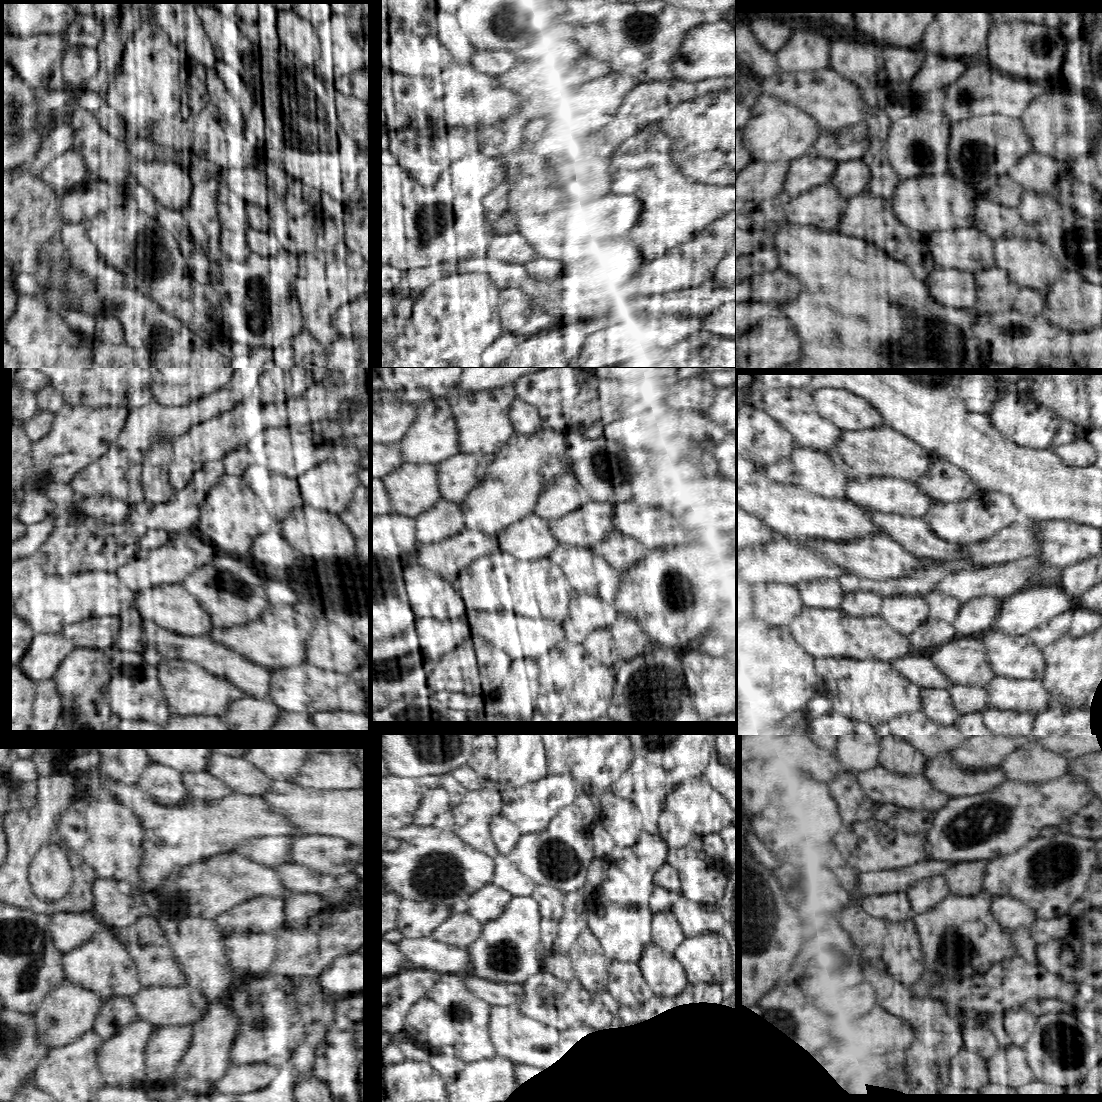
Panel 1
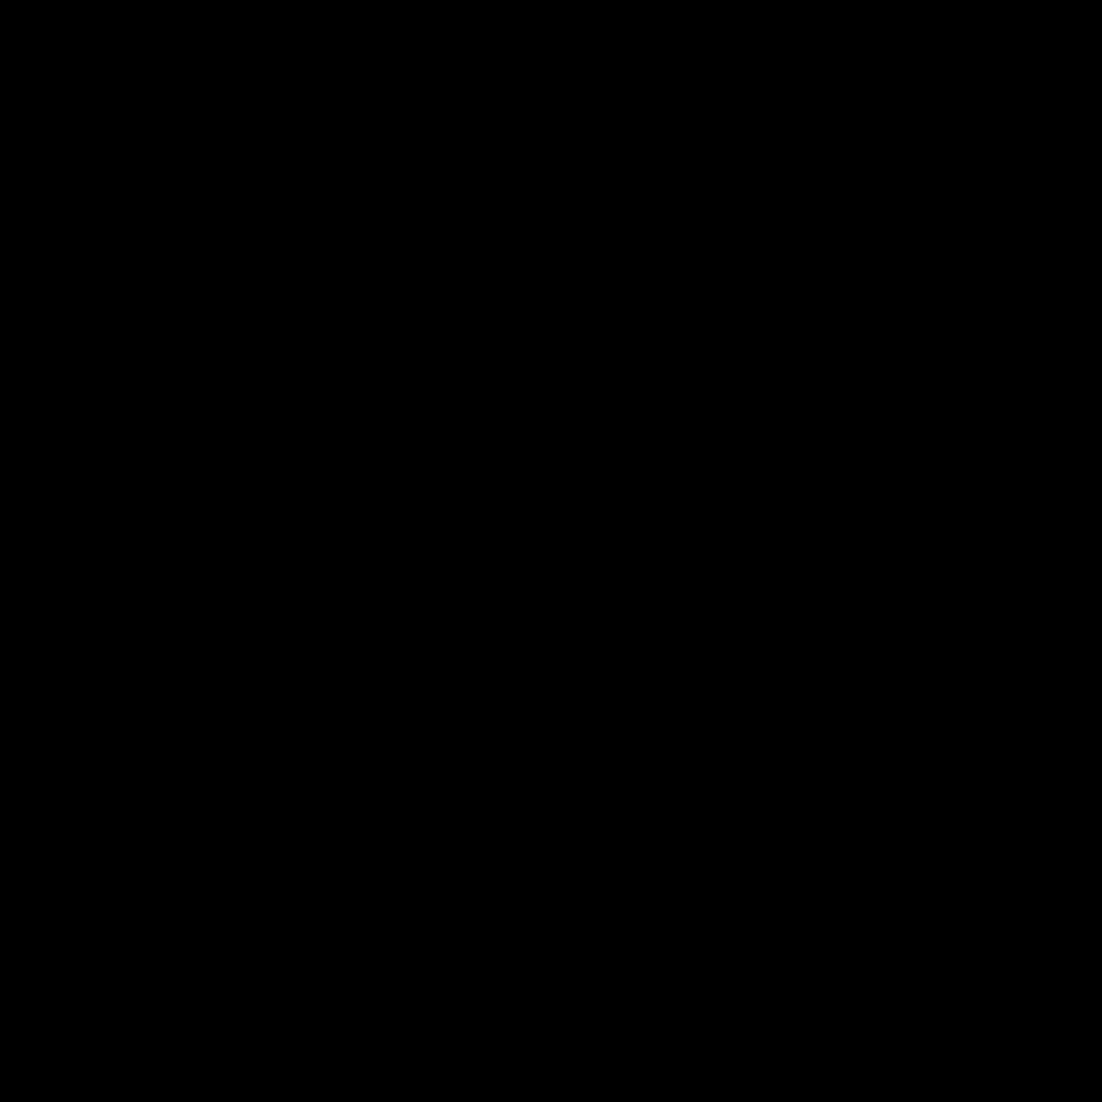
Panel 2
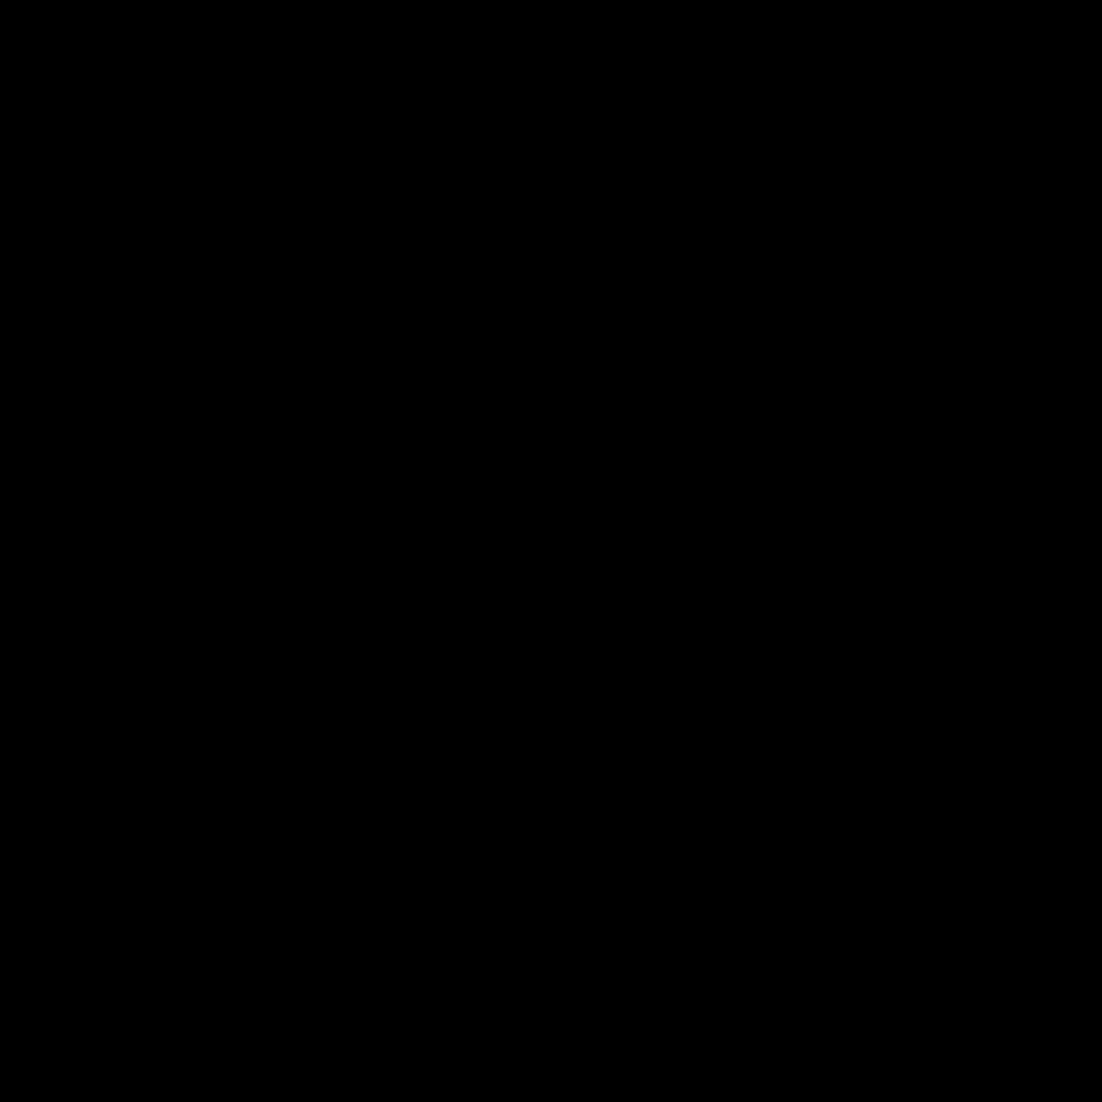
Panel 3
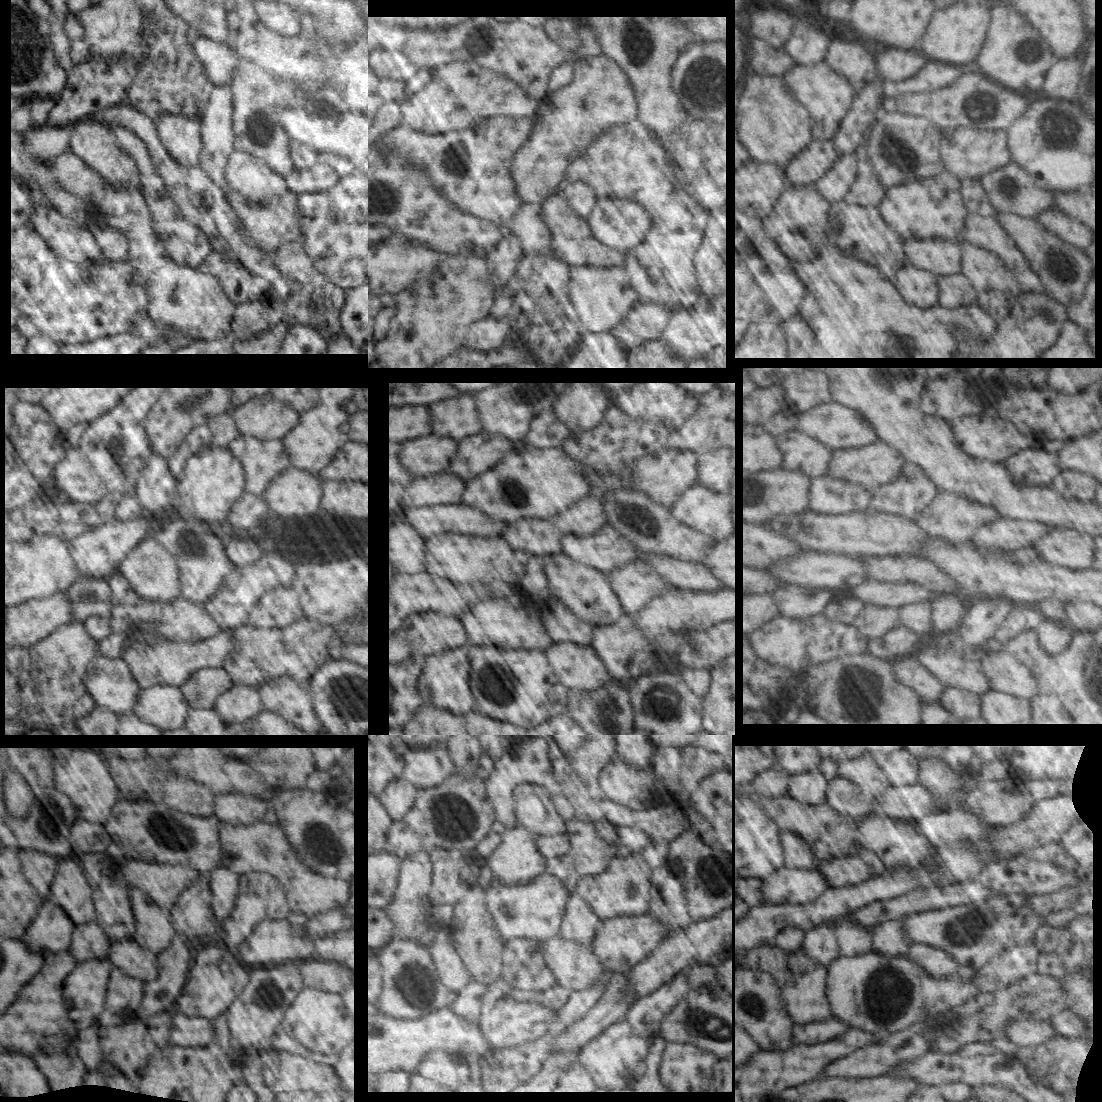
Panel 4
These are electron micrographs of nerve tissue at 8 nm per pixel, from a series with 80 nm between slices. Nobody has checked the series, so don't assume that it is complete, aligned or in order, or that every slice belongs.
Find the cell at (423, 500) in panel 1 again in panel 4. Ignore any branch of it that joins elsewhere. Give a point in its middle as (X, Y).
(428, 455)

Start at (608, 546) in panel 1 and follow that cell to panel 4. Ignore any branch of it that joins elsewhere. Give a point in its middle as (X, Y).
(635, 585)

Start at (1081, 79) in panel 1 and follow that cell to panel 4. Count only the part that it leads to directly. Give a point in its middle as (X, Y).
(1062, 81)

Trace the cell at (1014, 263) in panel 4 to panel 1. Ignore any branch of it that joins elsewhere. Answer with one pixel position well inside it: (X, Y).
(997, 221)

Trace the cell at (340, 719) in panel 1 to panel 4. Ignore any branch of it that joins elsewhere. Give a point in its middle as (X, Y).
(292, 699)

